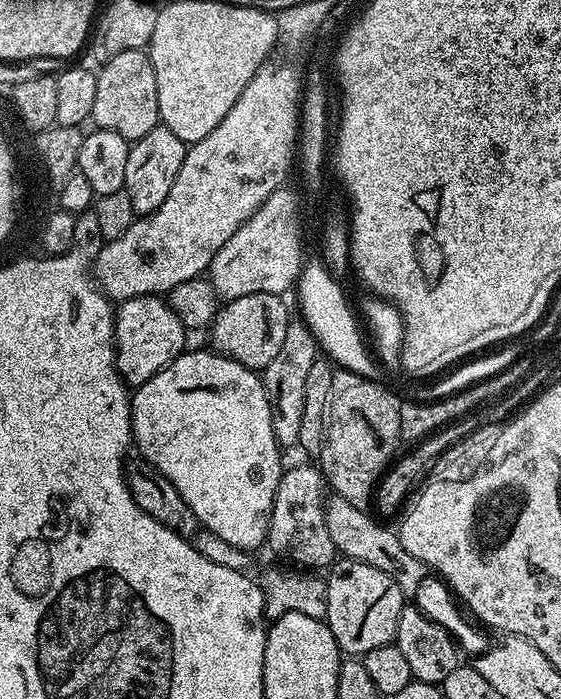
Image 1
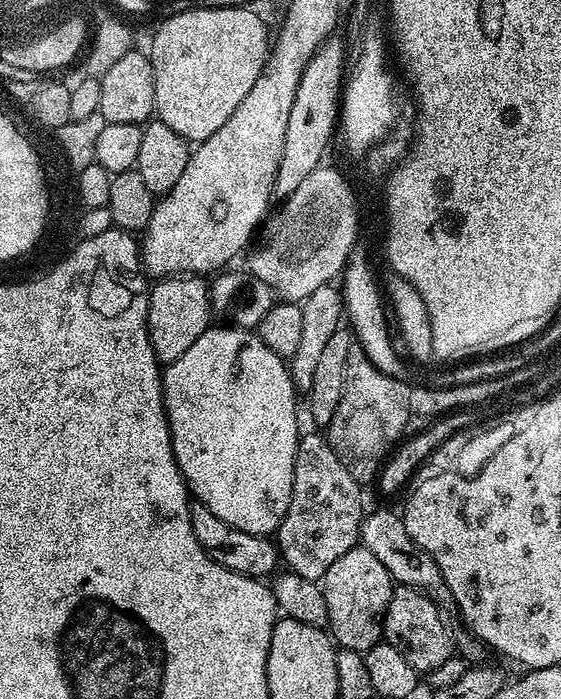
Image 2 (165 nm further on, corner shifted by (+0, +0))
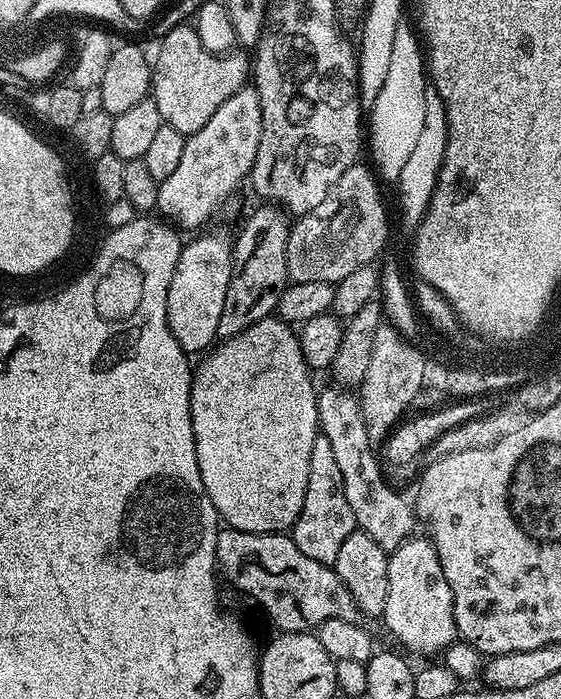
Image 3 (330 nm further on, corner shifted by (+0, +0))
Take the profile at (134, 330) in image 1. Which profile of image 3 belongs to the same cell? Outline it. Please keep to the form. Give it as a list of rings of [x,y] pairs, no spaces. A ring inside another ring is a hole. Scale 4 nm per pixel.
[[[220,232],[196,234],[192,241],[185,243],[180,249],[178,266],[174,266],[174,278],[170,278],[170,290],[166,294],[166,318],[174,338],[178,338],[178,346],[189,354],[204,354],[217,343],[218,317],[222,315],[222,306],[226,303],[226,286],[230,286],[232,273],[232,246],[233,241],[228,240]]]

